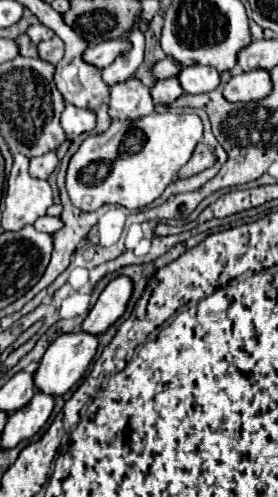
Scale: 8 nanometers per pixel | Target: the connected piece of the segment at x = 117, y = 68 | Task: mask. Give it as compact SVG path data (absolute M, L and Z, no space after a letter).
M134 26L126 40L132 42L132 50L128 52L128 56L116 58L108 68L102 68L102 78L104 78L104 82L108 86L120 84L122 80L132 78L134 72L142 64L142 56L144 56L144 34Z

